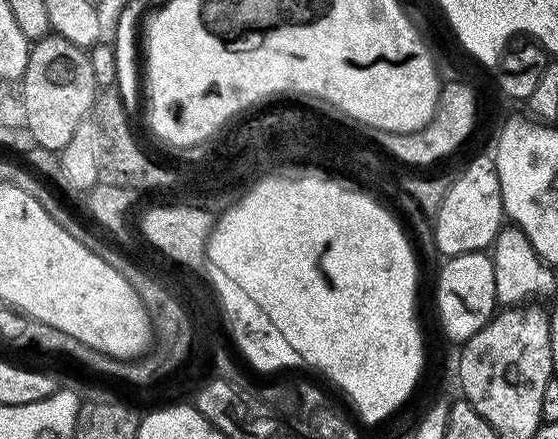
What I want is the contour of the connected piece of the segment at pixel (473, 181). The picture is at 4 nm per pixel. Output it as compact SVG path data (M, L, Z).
M493 156L474 157L462 169L462 174L450 182L450 188L440 203L440 211L432 219L434 245L449 259L465 253L486 251L493 246L496 235L504 228L500 176Z

